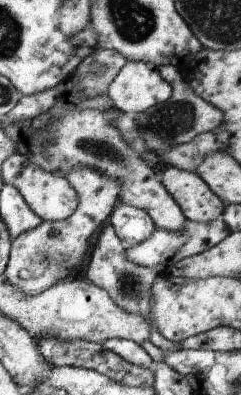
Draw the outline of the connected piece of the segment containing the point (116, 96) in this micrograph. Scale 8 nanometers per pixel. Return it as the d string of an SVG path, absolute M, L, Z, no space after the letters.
M126 61L105 92L106 98L120 113L133 117L151 106L163 103L171 93L171 86L151 64Z

